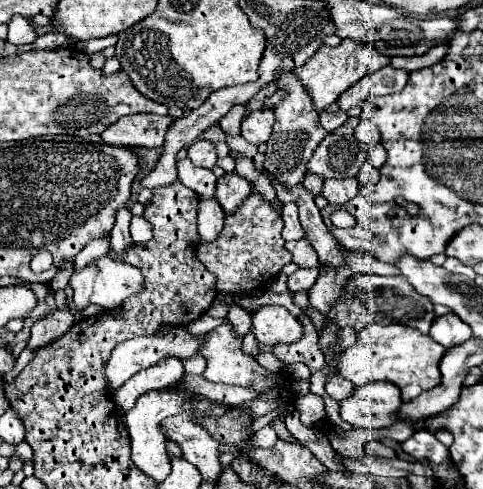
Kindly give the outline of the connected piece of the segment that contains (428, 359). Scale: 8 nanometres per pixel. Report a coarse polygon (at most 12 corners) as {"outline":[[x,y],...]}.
{"outline":[[371,323],[339,373],[389,381],[411,401],[441,381],[445,347],[405,325]]}

